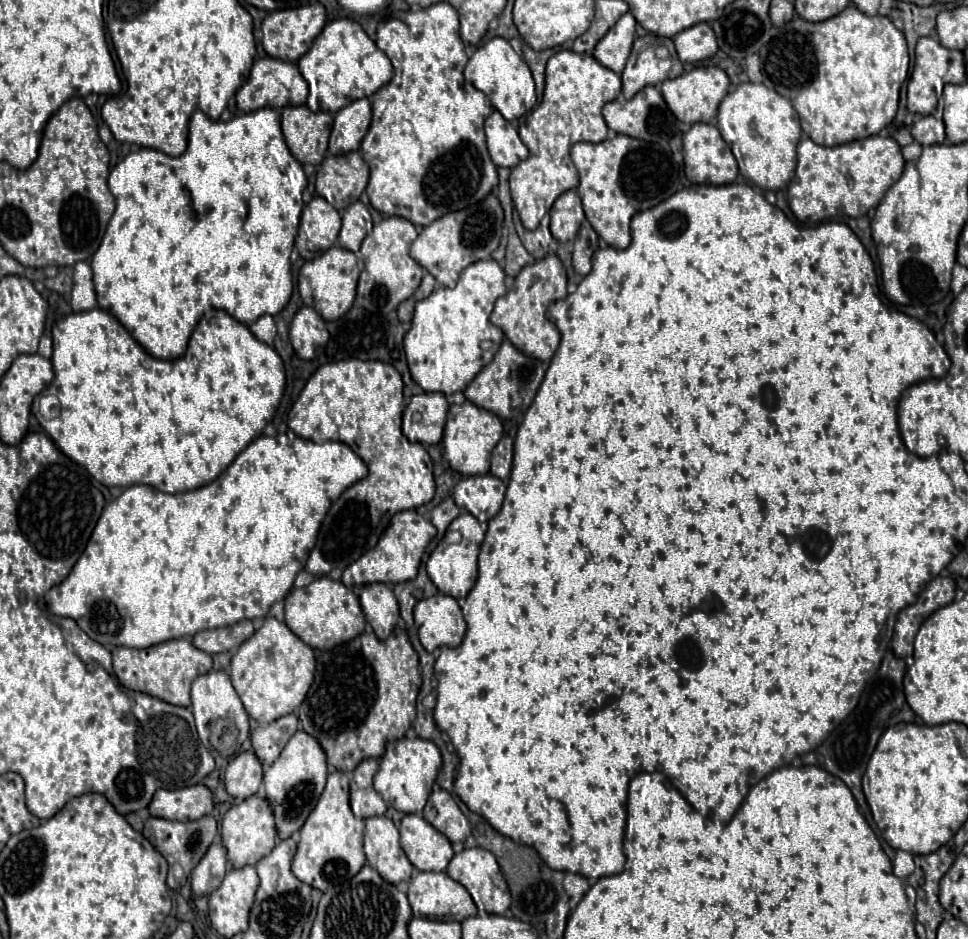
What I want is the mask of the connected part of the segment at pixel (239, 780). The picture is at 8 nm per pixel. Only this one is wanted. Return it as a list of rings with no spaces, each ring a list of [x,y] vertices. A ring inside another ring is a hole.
[[[246,750],[230,760],[224,774],[224,784],[228,794],[238,800],[254,796],[262,784],[262,762],[258,756],[252,750]]]

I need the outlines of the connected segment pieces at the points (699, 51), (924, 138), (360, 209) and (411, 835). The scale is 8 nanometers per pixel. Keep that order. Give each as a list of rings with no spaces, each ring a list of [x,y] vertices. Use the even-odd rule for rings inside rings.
[[[702,22],[696,26],[690,26],[674,36],[676,54],[682,62],[700,62],[704,58],[710,58],[716,54],[716,36],[710,24]]]
[[[922,116],[918,118],[918,122],[912,128],[912,136],[916,142],[920,142],[922,146],[926,144],[934,144],[936,142],[936,134],[934,134],[934,124],[936,118],[934,116]]]
[[[358,200],[342,213],[342,227],[338,234],[338,244],[346,250],[358,252],[364,236],[367,236],[373,229],[369,209]]]
[[[406,814],[402,818],[400,844],[418,870],[444,872],[454,856],[450,840],[418,814]]]

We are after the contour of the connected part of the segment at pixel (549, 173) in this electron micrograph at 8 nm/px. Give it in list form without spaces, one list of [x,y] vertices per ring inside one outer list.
[[[560,50],[556,52],[548,64],[546,64],[546,90],[542,96],[542,102],[524,118],[522,126],[518,128],[520,140],[528,146],[530,156],[520,162],[516,168],[512,168],[510,174],[510,194],[512,202],[520,214],[522,224],[528,230],[536,230],[544,214],[552,208],[554,200],[564,194],[566,190],[572,190],[578,186],[578,170],[570,164],[570,148],[576,142],[602,142],[608,134],[608,126],[602,118],[602,106],[610,100],[616,100],[622,94],[622,82],[620,76],[608,68],[604,68],[592,54],[576,54],[572,50]]]

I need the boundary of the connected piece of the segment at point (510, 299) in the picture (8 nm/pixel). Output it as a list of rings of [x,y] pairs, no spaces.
[[[548,254],[542,260],[524,266],[524,270],[516,276],[514,288],[510,288],[502,298],[496,300],[490,322],[502,328],[504,336],[530,358],[540,358],[542,362],[552,360],[554,352],[560,344],[560,332],[556,324],[546,318],[546,308],[550,302],[566,298],[566,270],[556,254]]]

